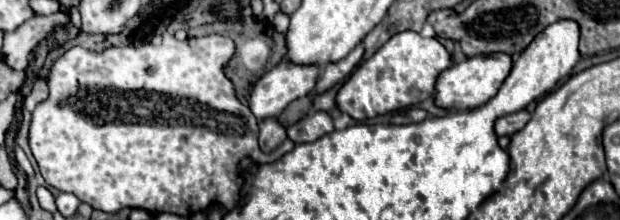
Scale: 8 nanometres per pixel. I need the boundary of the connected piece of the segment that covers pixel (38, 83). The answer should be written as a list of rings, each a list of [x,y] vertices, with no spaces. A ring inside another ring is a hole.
[[[39,78],[39,80],[35,80],[35,84],[33,84],[33,90],[31,90],[31,94],[29,96],[25,96],[25,108],[27,110],[33,110],[39,102],[43,102],[45,98],[47,98],[47,94],[49,94],[49,88],[47,88],[47,82],[43,80],[43,78]]]

